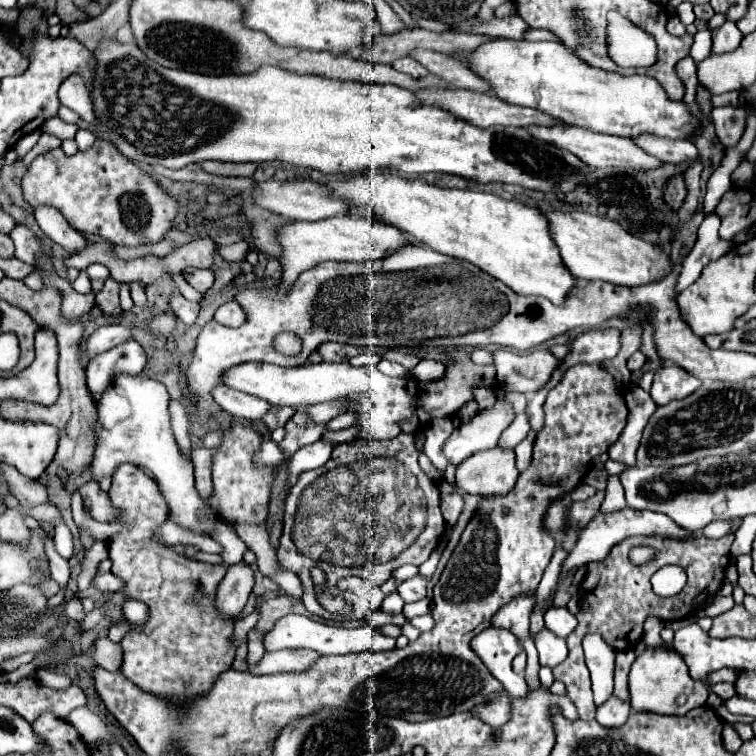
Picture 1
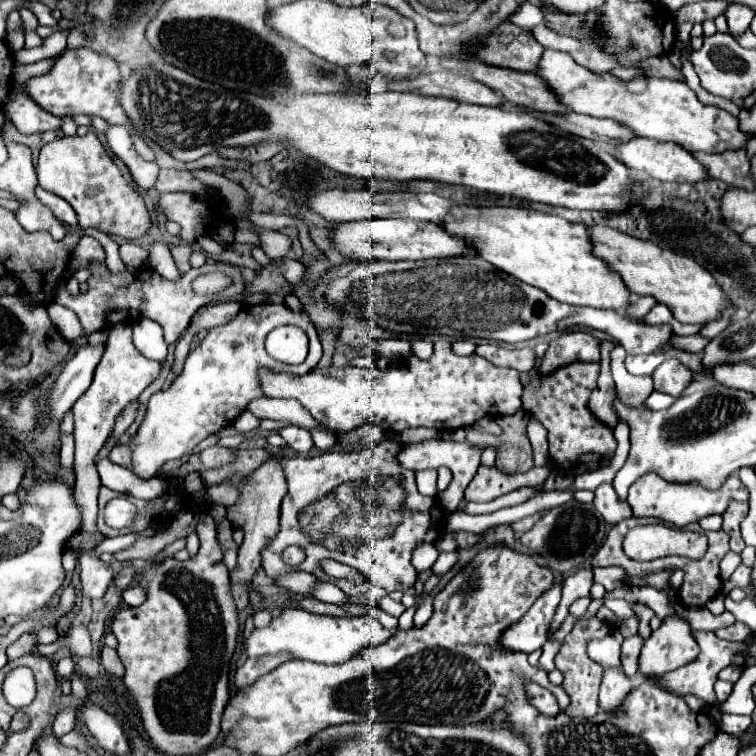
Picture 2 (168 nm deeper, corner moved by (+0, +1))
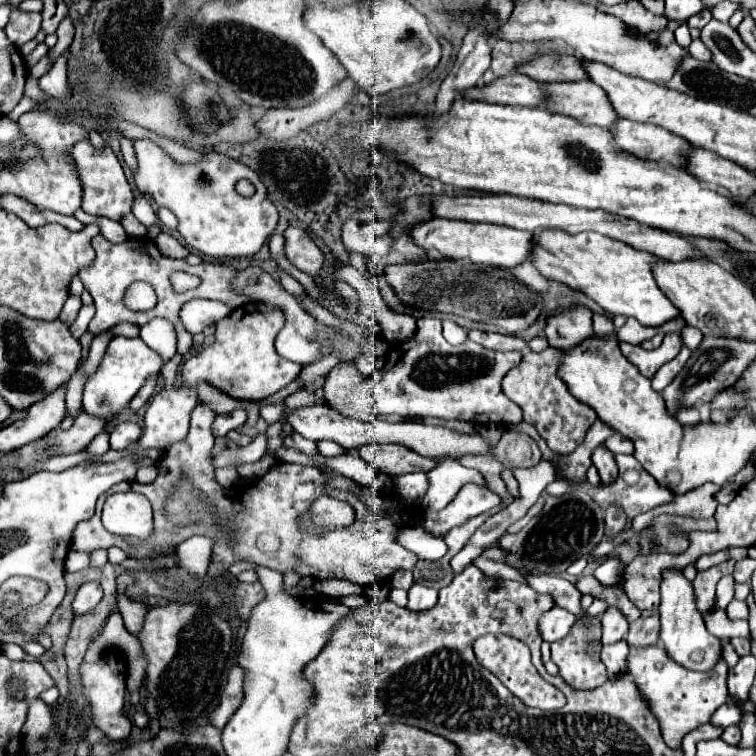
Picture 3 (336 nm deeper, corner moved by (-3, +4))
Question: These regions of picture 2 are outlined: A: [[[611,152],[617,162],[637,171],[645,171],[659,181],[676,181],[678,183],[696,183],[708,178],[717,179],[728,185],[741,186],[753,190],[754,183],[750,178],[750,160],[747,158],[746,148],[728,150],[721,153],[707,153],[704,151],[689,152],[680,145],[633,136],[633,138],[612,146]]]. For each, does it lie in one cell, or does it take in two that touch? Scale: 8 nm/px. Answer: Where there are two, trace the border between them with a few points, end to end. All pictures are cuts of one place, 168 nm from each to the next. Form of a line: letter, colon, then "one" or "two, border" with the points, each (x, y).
A: two, border (691, 152), (690, 154), (705, 170), (708, 177)

